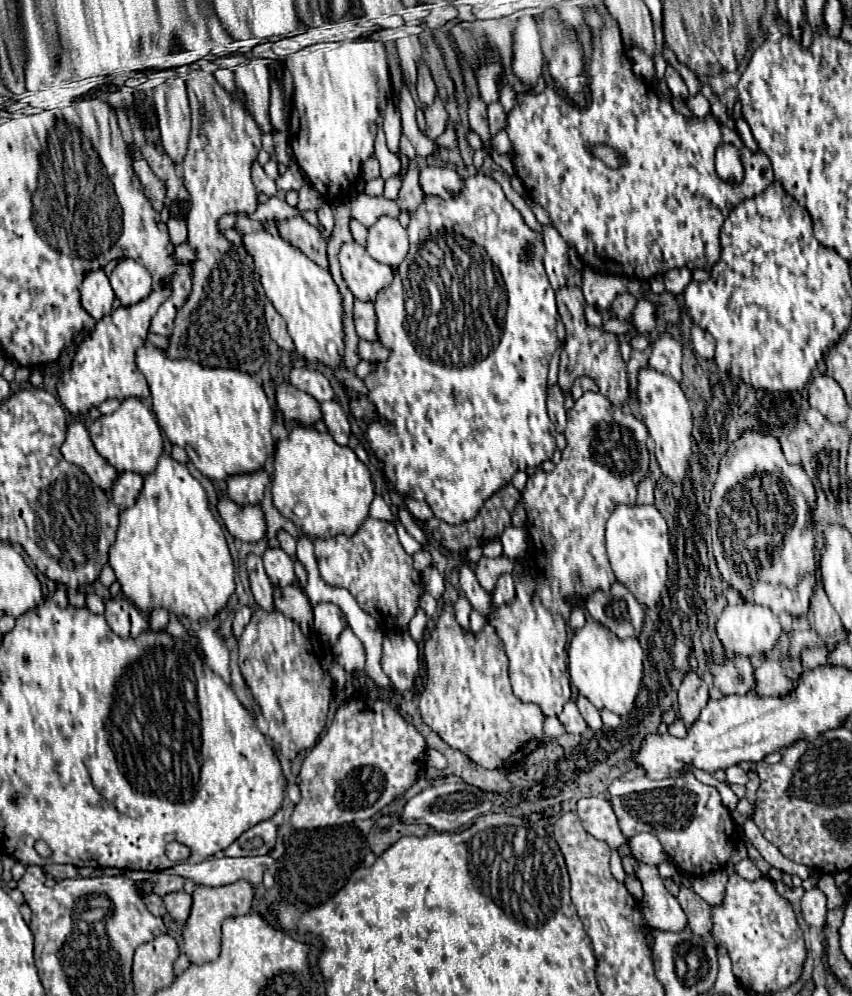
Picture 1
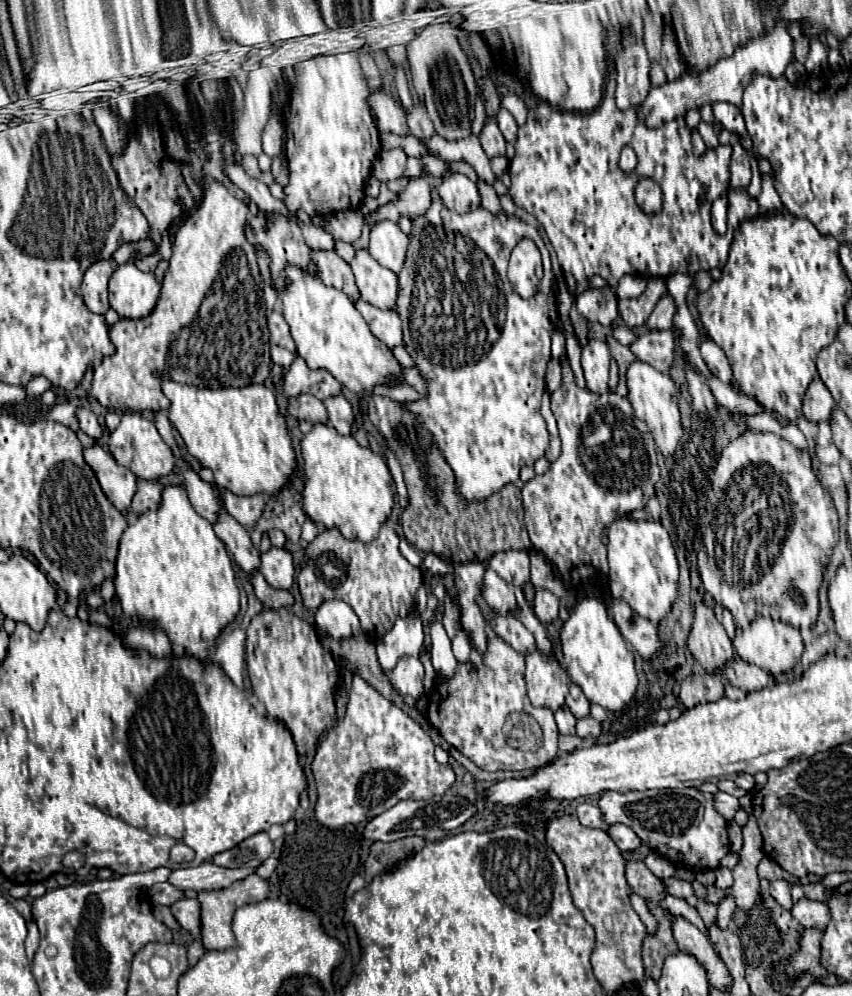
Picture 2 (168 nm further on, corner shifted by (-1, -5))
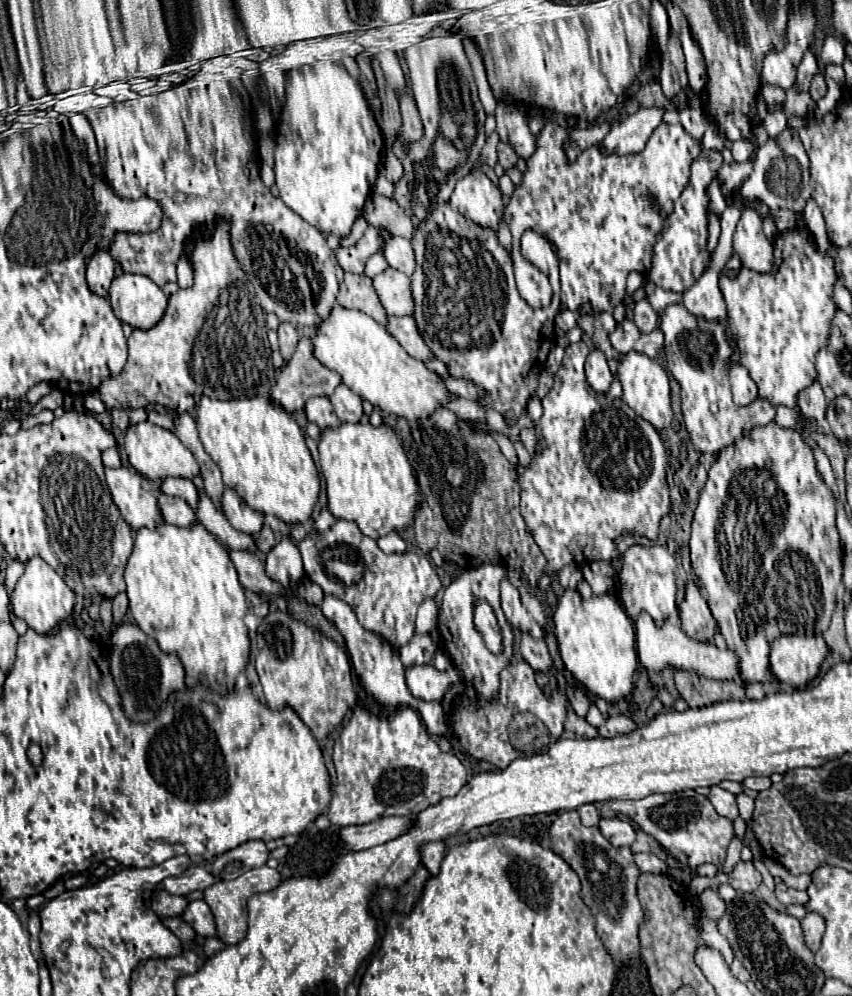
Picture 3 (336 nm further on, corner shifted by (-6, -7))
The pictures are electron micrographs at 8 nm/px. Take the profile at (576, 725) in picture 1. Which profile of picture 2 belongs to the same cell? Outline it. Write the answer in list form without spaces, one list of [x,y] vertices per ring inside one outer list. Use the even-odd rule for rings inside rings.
[[[593,717],[577,719],[577,735],[581,739],[597,739],[601,735],[601,723],[597,723]]]

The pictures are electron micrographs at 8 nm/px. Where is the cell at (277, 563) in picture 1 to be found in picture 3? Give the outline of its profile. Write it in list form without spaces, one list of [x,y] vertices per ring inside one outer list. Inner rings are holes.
[[[282,537],[266,557],[266,575],[282,585],[298,583],[304,577],[302,557],[290,537]]]

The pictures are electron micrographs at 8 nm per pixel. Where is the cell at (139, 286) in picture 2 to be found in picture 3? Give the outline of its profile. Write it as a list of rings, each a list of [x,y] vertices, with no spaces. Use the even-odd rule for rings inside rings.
[[[122,273],[112,281],[110,303],[122,323],[134,329],[150,329],[162,319],[168,297],[146,275]]]

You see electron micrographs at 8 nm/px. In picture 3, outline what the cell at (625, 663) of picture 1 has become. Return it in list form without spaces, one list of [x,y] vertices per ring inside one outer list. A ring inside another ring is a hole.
[[[568,589],[558,601],[554,625],[564,667],[572,671],[580,683],[608,703],[616,703],[632,693],[632,675],[638,667],[634,625],[616,599],[600,595],[584,601],[576,591]]]

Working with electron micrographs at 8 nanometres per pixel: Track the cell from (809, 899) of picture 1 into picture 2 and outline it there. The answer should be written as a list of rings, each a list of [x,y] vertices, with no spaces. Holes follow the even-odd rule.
[[[801,899],[793,905],[791,913],[803,927],[817,927],[819,931],[823,931],[829,923],[829,907],[821,901]]]

